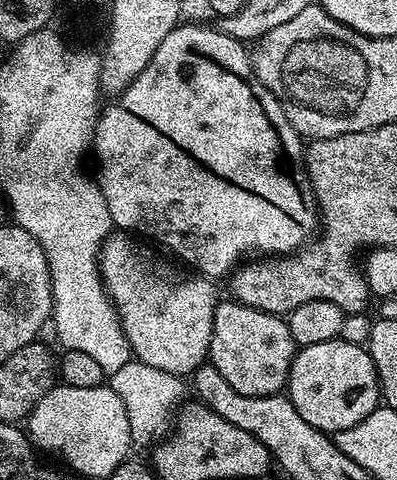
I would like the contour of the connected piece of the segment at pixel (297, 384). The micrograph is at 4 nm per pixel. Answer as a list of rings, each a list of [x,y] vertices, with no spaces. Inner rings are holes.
[[[340,337],[324,340],[324,344],[308,344],[295,353],[285,393],[312,428],[331,436],[360,424],[380,405],[378,373],[369,349],[348,344]]]

